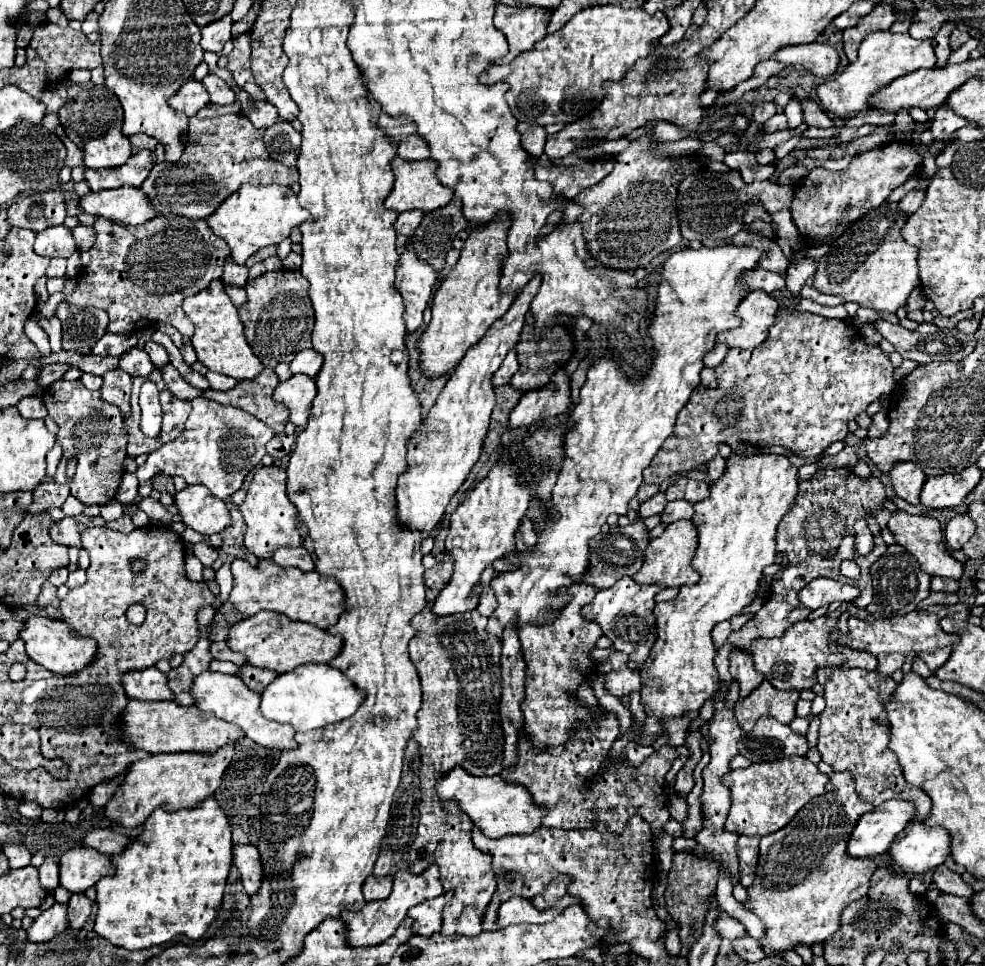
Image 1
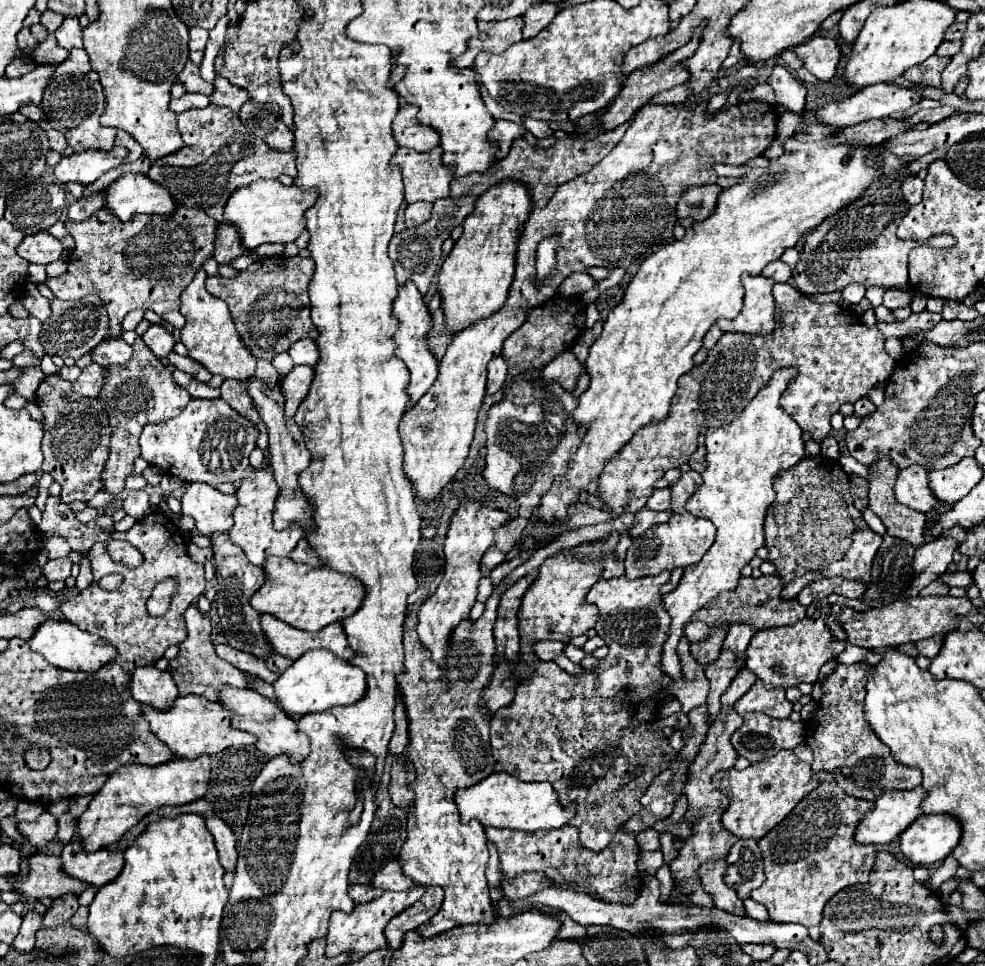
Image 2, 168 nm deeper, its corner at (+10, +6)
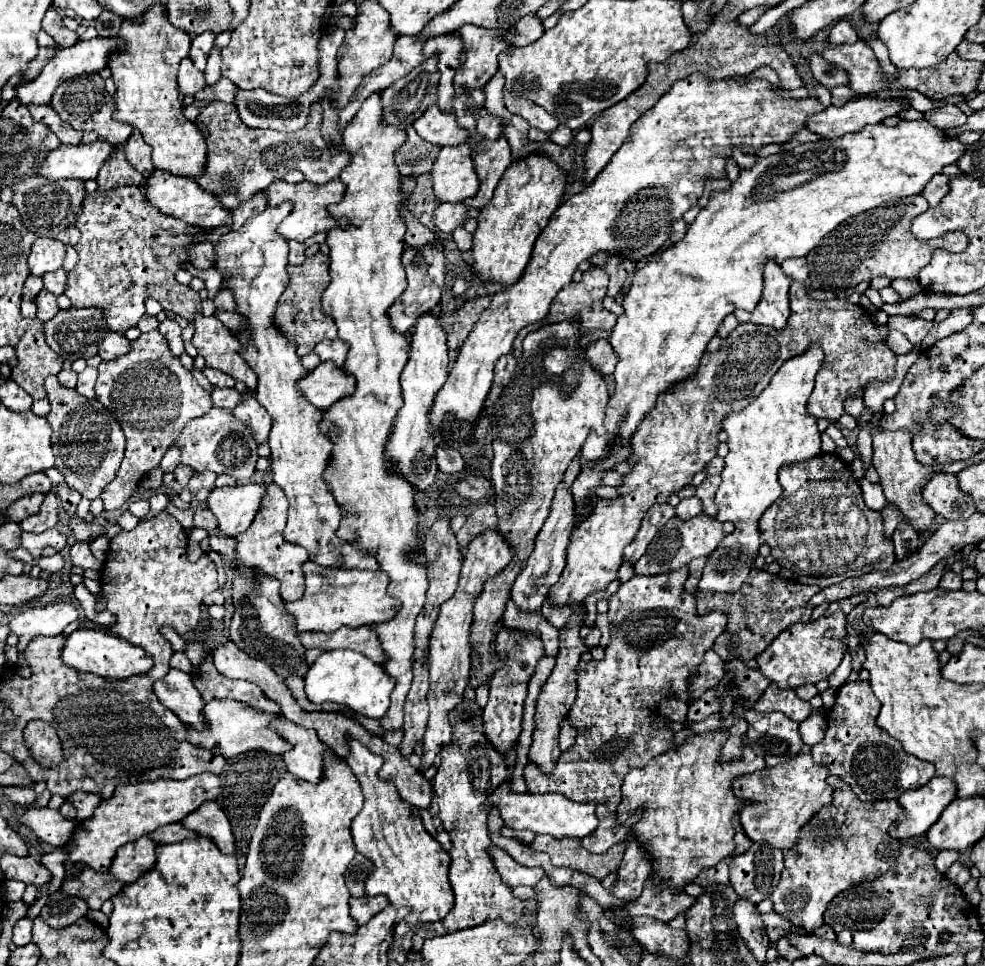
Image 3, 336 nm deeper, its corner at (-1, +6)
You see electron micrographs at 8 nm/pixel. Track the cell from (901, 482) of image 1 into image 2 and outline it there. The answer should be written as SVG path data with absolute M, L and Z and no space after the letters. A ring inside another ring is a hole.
M910 465L898 471L894 493L898 503L904 503L910 509L916 509L922 513L934 509L940 503L928 489L928 471L920 465Z

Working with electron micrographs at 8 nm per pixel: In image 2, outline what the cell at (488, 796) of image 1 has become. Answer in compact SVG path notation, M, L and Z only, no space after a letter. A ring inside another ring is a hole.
M490 773L484 781L456 791L456 807L464 823L478 819L484 827L508 827L518 831L538 831L538 829L558 829L574 817L572 807L562 807L558 797L548 783L526 783L516 781L508 773Z

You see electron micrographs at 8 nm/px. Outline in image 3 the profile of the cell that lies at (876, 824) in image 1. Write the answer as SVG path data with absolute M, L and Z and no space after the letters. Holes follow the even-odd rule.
M933 777L927 785L911 789L899 797L903 817L895 825L893 837L909 839L925 835L929 827L939 819L943 809L957 799L955 783L947 777Z

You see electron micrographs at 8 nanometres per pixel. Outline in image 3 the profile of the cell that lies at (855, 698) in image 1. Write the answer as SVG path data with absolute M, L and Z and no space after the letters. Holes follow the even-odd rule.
M867 681L845 683L837 691L835 705L827 711L829 727L825 739L811 747L813 761L825 765L831 775L843 779L861 801L899 799L901 793L919 789L935 775L935 765L905 753L897 739L891 739L885 729L877 727L875 719L879 709L881 705Z

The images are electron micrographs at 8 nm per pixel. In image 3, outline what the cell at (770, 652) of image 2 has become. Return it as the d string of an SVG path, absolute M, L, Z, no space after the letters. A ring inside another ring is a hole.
M837 611L831 617L819 617L817 621L809 623L795 623L789 629L785 629L773 643L757 655L759 671L777 683L781 689L797 689L805 683L817 683L821 679L827 679L843 661L843 655L847 647L843 645L845 637L845 615L843 611Z

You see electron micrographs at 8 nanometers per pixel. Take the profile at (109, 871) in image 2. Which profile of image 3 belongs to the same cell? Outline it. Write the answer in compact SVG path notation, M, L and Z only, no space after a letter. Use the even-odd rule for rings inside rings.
M143 835L141 839L123 845L117 851L109 873L123 883L137 881L143 873L155 867L155 849L157 843L149 835Z

